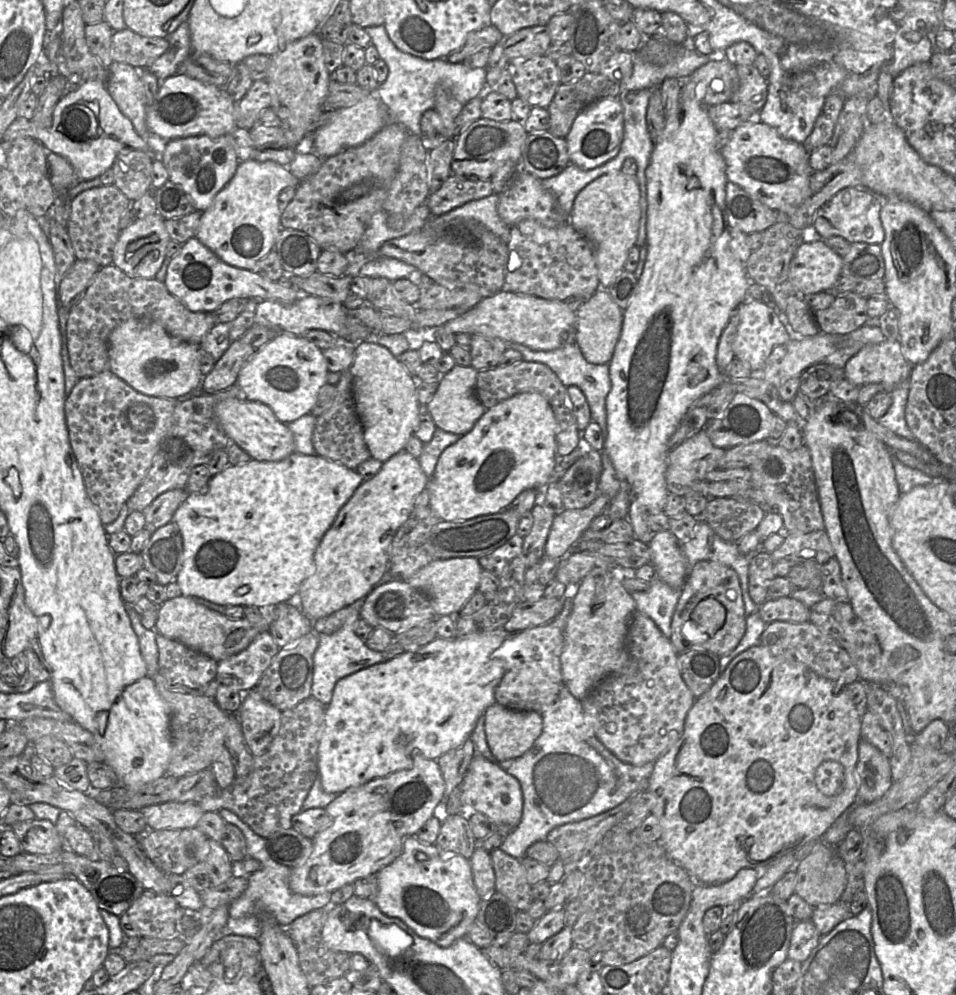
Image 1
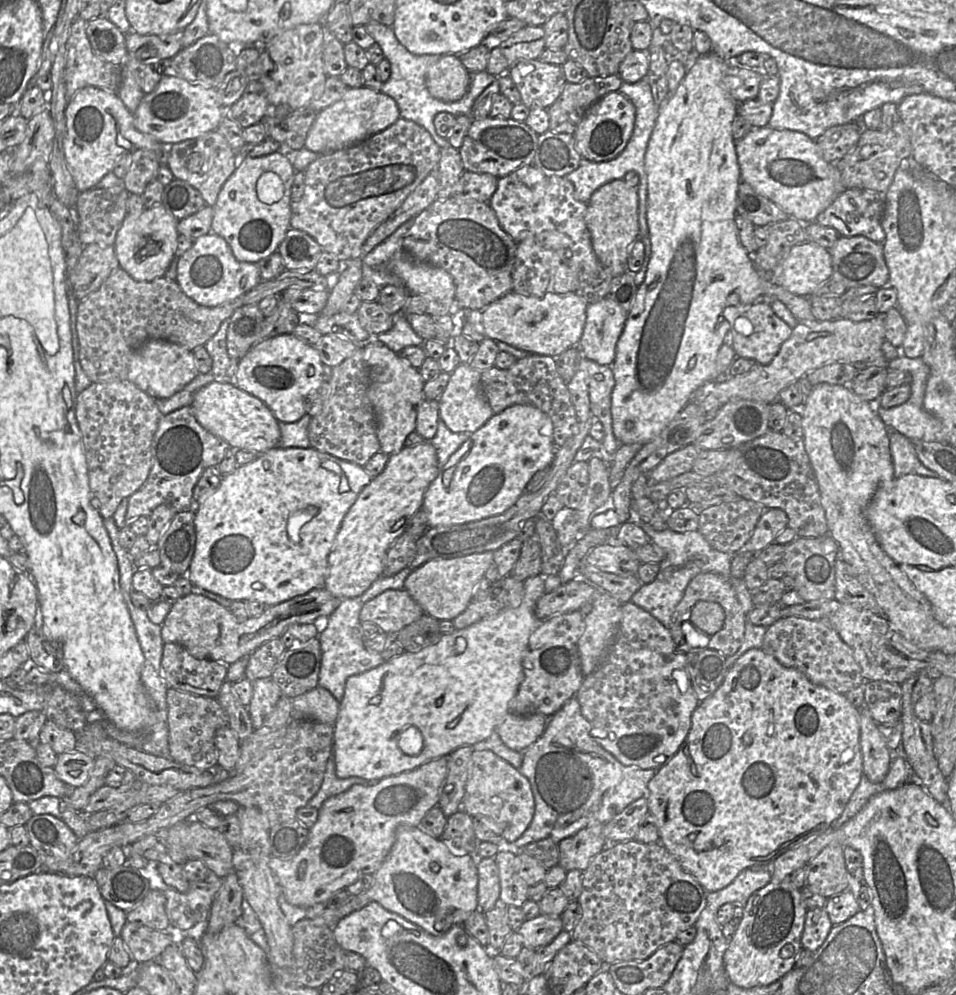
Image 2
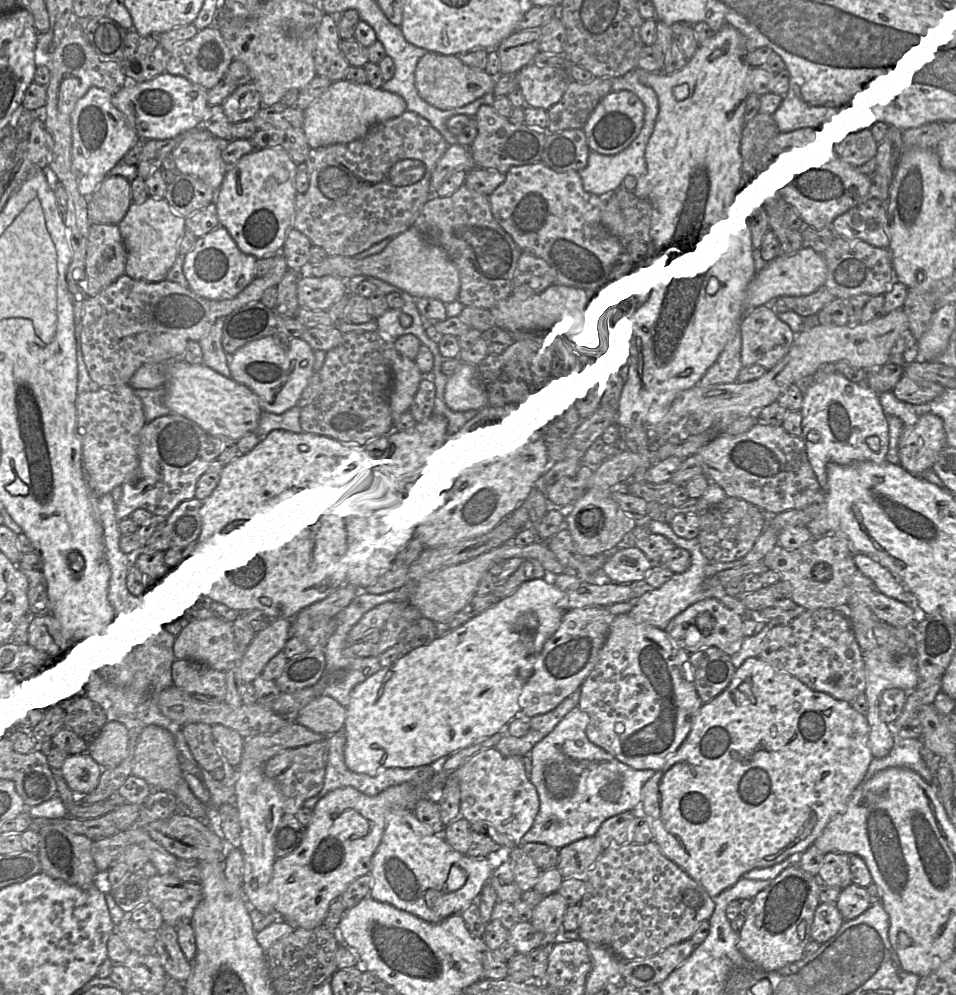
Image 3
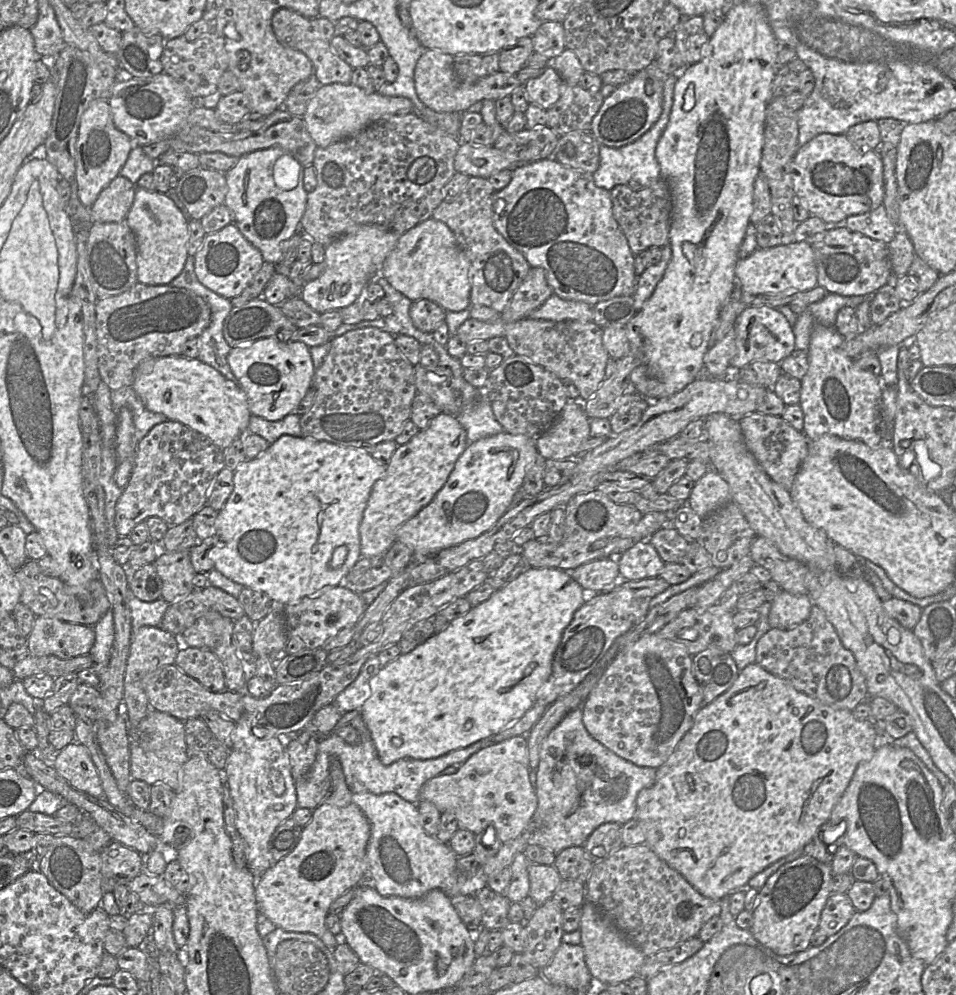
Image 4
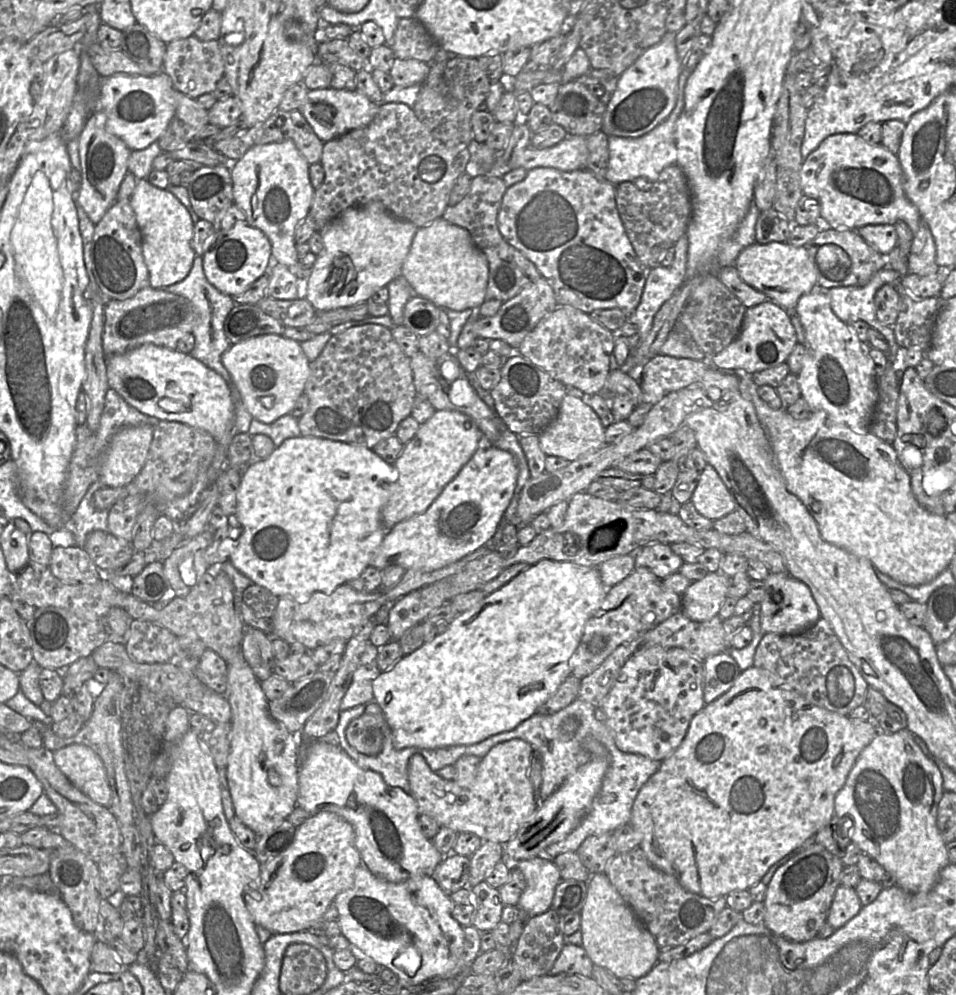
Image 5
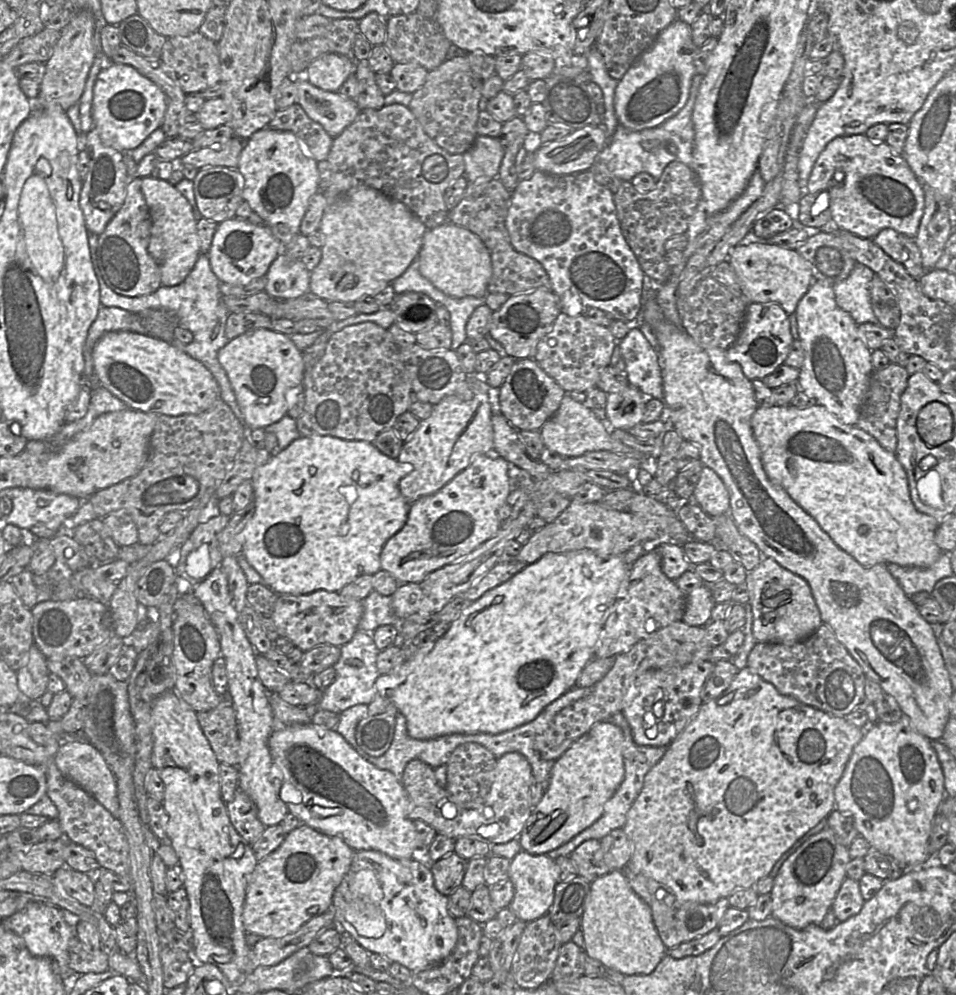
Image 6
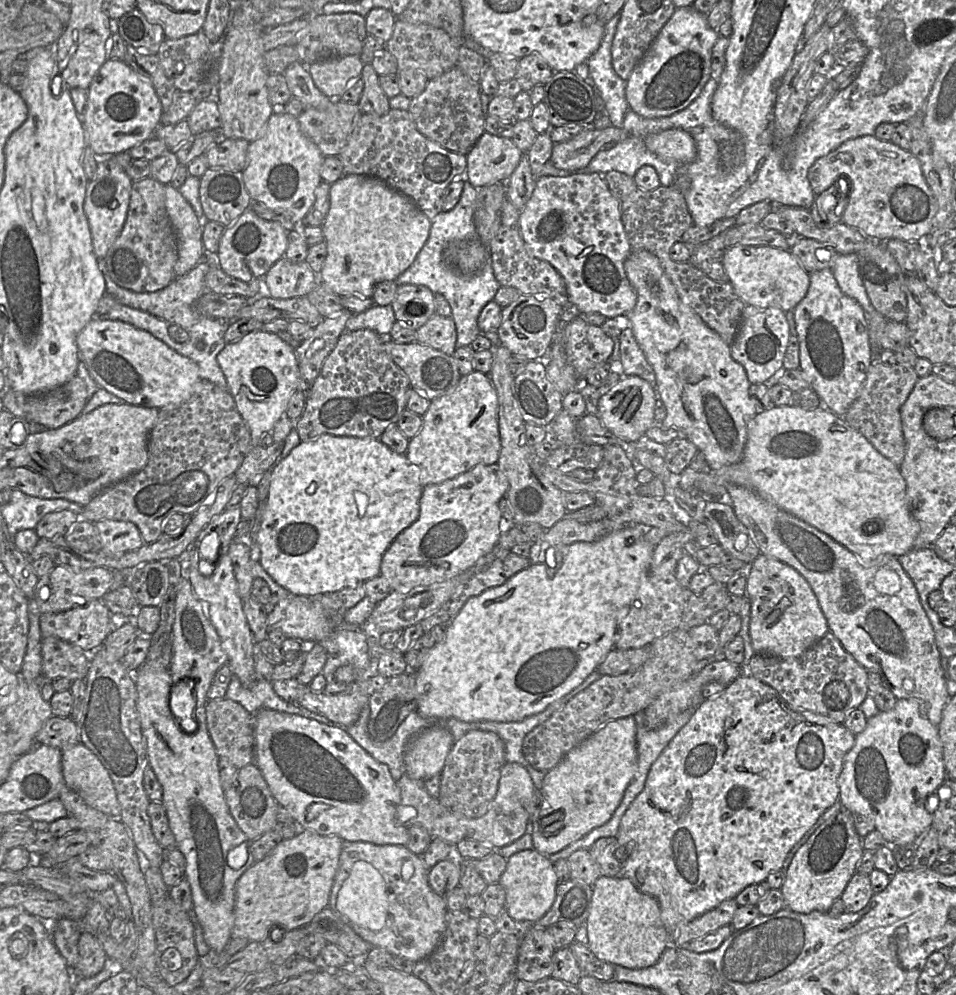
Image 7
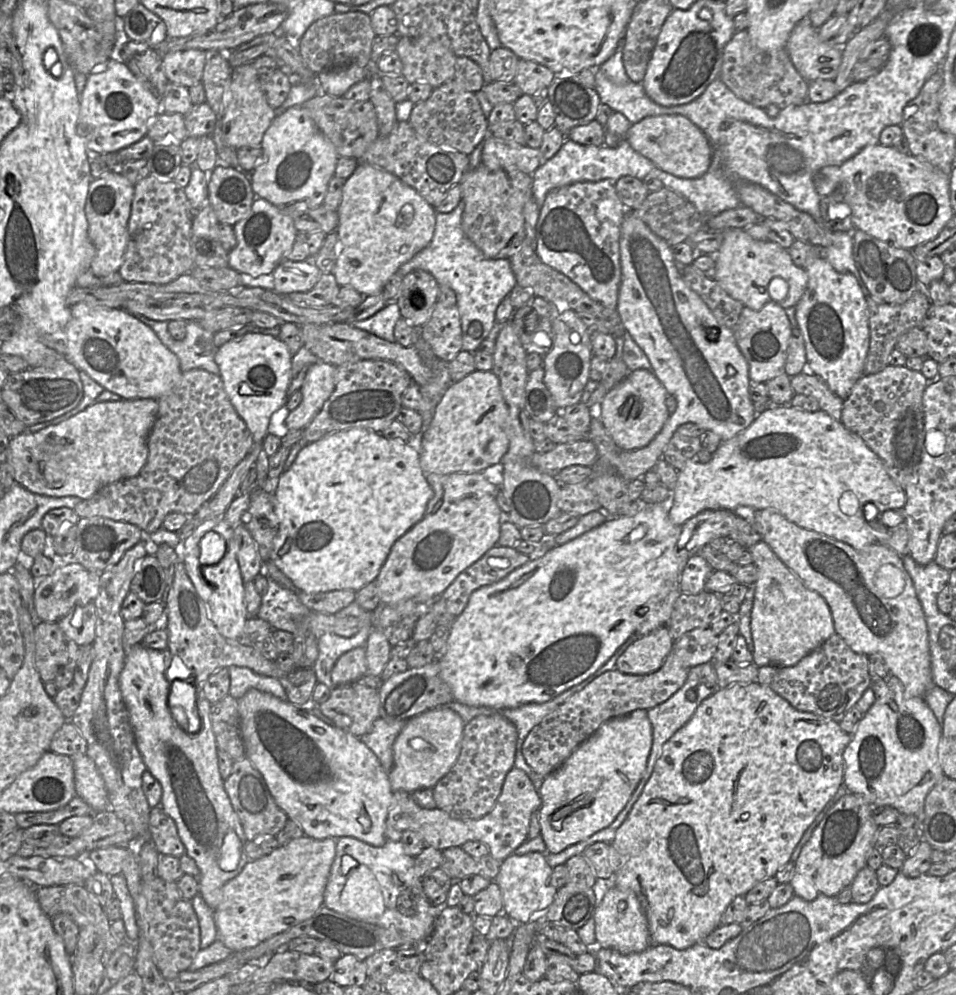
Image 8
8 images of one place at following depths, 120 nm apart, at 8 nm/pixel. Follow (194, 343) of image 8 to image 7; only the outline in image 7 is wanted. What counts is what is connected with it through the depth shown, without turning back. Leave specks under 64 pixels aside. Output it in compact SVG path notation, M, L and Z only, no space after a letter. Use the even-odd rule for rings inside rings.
M205 251L205 259L200 261L186 275L176 277L165 288L156 292L137 293L124 289L103 273L106 282L106 293L113 296L118 303L106 315L96 315L110 320L120 320L139 329L151 333L179 354L193 360L199 367L201 379L207 379L222 389L228 390L228 383L218 362L217 355L227 344L224 334L229 327L230 320L220 320L206 317L195 309L195 301L210 291L205 283L205 276L210 266L219 266L216 253ZM169 324L178 324L189 333L189 340L184 343L176 342L168 332Z

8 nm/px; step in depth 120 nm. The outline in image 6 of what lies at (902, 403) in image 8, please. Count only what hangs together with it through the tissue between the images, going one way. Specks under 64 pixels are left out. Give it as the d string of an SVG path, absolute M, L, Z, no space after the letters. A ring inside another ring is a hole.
M890 363L881 370L874 370L869 391L856 424L858 428L872 435L884 449L892 453L896 453L897 419L900 412L901 395L907 388L909 376L905 367L895 363Z

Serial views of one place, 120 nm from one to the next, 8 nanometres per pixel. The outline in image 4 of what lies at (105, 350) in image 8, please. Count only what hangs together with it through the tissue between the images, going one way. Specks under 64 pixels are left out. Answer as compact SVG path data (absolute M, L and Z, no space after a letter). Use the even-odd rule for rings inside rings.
M174 355L146 359L136 370L132 388L148 410L163 414L168 420L177 421L191 427L210 438L222 450L227 449L232 442L249 431L248 427L252 414L243 389L198 358Z

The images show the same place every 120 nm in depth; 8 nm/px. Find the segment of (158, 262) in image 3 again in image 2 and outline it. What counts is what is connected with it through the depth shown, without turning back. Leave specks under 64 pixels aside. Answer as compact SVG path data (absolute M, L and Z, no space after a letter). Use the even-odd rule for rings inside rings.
M162 203L144 209L141 214L127 214L114 244L120 267L137 281L152 281L164 276L175 256L178 222Z

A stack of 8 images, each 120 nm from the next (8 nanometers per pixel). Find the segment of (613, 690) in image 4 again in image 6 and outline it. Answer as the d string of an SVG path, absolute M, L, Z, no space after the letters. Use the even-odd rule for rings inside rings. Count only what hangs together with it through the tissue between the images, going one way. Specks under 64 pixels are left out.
M703 661L683 667L648 670L635 679L629 687L621 713L626 718L635 744L639 746L668 747L685 729L700 710L701 692L714 663ZM652 713L656 725L647 727L646 715Z

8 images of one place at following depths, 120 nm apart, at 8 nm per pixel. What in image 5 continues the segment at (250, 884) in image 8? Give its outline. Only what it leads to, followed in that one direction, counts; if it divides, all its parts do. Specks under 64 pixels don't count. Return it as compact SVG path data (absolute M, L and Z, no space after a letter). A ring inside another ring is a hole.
M321 811L297 827L293 842L286 850L261 864L258 882L244 893L244 901L255 925L266 928L272 934L310 930L319 923L335 897L352 887L355 872L361 865L354 827L334 812Z

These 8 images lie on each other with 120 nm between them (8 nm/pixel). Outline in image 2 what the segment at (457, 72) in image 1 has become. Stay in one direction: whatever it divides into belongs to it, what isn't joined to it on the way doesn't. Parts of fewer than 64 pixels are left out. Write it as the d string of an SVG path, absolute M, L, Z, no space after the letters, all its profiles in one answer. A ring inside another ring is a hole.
M376 21L365 26L365 30L371 35L375 43L382 49L384 58L390 62L391 74L389 79L383 83L381 92L392 97L398 105L400 118L413 121L424 127L432 136L433 140L442 148L450 147L446 138L439 136L435 130L434 117L440 112L448 112L454 116L470 114L476 98L490 85L497 77L487 71L470 73L470 85L467 93L458 101L444 102L434 98L428 91L426 85L426 73L428 69L438 61L440 55L415 55L410 53L396 38L392 27Z

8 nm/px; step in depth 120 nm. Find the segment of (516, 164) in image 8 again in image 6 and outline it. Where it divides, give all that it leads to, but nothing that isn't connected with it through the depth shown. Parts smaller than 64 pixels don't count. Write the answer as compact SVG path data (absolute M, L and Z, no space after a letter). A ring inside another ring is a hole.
M477 136L471 148L464 155L464 176L469 183L497 178L505 147L497 138Z

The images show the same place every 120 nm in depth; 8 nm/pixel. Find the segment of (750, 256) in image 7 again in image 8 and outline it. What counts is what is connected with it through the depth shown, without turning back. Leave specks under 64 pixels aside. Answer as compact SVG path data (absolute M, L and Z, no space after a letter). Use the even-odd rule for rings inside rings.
M732 228L723 232L722 245L714 259L716 261L714 279L728 295L753 310L762 309L768 302L775 302L784 309L795 307L808 284L806 269L793 263L788 250L770 240L756 240L742 228ZM775 277L784 279L788 284L788 292L783 299L772 299L770 296L769 284Z

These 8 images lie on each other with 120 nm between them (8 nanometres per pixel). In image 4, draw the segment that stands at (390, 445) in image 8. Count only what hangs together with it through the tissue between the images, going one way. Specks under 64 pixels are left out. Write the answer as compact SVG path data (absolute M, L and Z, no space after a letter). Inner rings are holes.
M282 435L274 443L270 444L265 452L254 459L241 463L234 471L234 488L225 506L218 512L216 519L216 535L219 542L210 551L210 558L214 561L214 569L225 577L248 587L267 594L277 606L284 607L311 596L325 586L336 587L345 579L354 565L360 560L360 534L359 528L367 506L372 488L375 482L382 478L387 466L374 459L370 452L355 447L346 447L325 440L317 440L311 437L295 437ZM339 546L346 546L348 553L342 565L337 569L329 568L329 563L334 550Z

